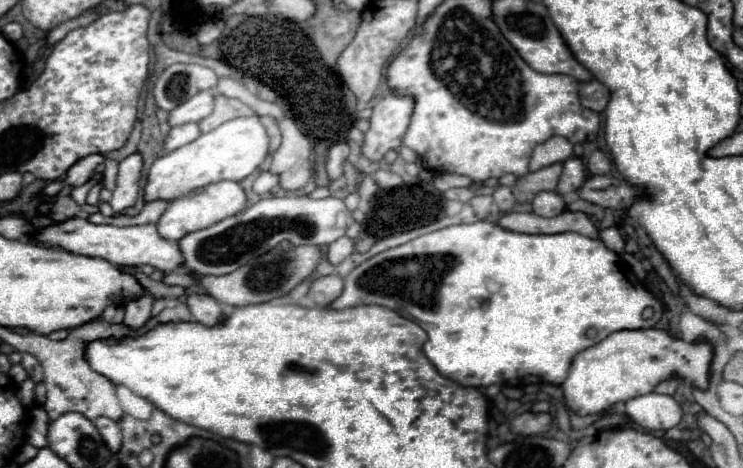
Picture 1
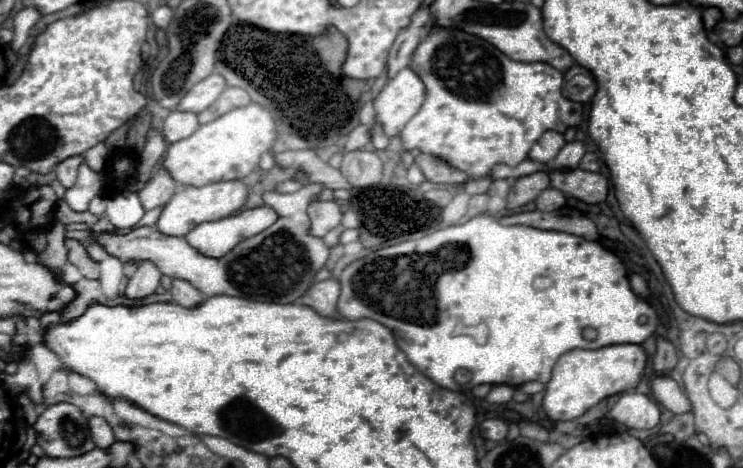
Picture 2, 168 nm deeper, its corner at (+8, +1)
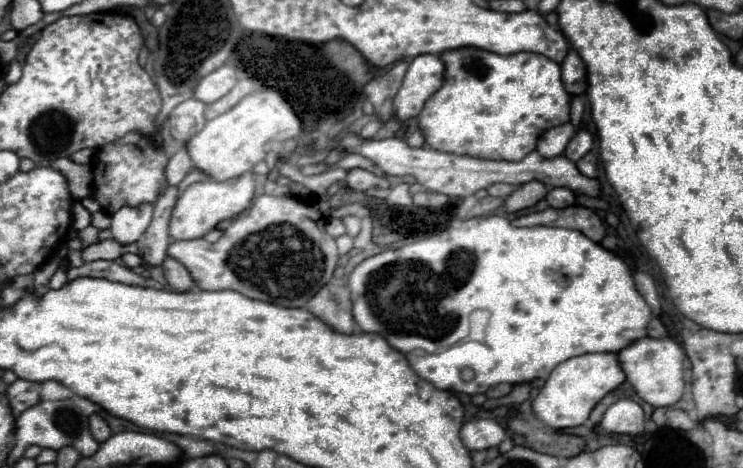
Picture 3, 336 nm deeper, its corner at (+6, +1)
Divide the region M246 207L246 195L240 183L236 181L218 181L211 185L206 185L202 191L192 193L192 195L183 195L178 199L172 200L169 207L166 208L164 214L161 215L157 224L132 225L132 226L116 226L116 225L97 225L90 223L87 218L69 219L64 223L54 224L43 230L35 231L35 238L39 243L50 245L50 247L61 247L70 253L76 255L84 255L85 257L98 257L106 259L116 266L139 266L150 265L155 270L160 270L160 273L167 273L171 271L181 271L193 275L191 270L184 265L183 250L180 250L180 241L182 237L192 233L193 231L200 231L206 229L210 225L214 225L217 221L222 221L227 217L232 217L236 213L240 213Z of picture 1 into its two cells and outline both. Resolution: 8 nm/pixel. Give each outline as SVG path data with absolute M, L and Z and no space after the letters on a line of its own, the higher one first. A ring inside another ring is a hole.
M218 181L206 185L198 193L183 195L172 200L170 206L166 208L160 220L157 221L157 230L164 239L177 242L188 233L206 229L206 227L214 225L217 221L222 221L227 217L240 213L244 207L246 207L246 195L244 195L242 185L236 183L236 181Z
M87 218L69 219L64 223L54 224L43 230L35 231L35 238L39 243L50 247L61 247L70 253L84 255L85 257L98 257L106 259L116 266L150 265L160 273L181 271L193 275L191 270L184 265L183 250L176 241L170 241L161 237L157 230L157 224L116 226L97 225L90 223Z

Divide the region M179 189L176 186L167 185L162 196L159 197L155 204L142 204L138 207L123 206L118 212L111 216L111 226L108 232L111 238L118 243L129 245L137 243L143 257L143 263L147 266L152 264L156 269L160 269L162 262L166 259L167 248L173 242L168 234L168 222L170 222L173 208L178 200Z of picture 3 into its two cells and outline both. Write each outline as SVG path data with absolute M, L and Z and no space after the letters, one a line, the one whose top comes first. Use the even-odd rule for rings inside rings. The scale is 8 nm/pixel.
M167 185L162 196L153 204L152 220L138 243L146 266L148 263L160 269L166 259L167 248L173 242L168 234L168 222L178 200L178 194L180 191L176 186Z
M142 204L138 207L123 206L118 212L112 214L108 232L112 232L111 238L120 244L138 244L146 233L152 217L152 204Z

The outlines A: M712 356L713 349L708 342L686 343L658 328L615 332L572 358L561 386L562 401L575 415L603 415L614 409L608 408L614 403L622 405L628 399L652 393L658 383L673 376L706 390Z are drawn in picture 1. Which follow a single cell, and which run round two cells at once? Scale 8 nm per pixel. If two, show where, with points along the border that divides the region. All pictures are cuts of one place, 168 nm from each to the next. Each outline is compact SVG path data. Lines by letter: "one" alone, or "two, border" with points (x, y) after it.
A: one

